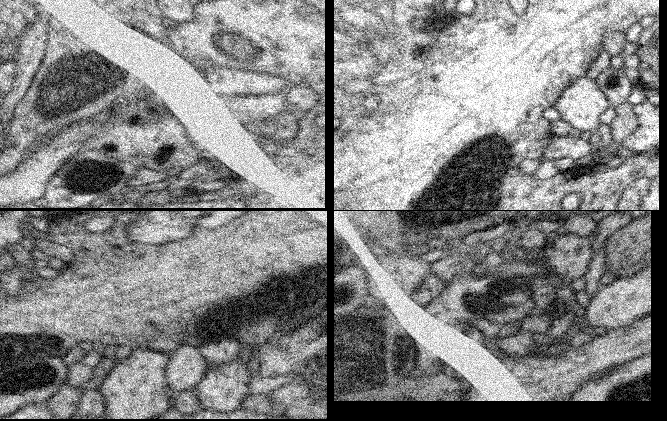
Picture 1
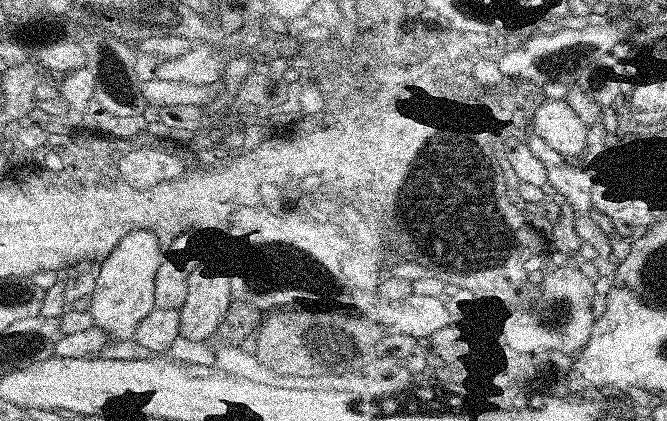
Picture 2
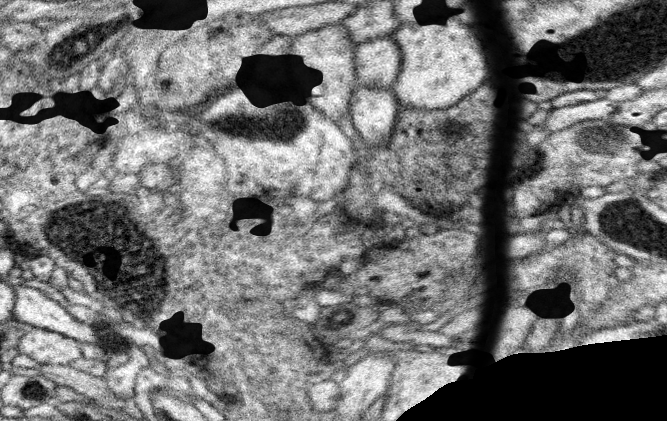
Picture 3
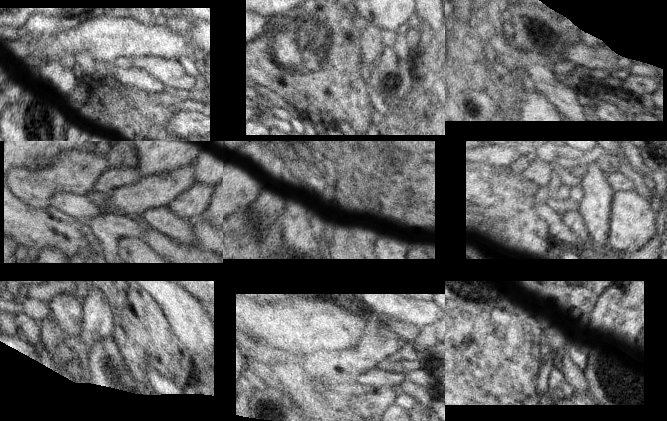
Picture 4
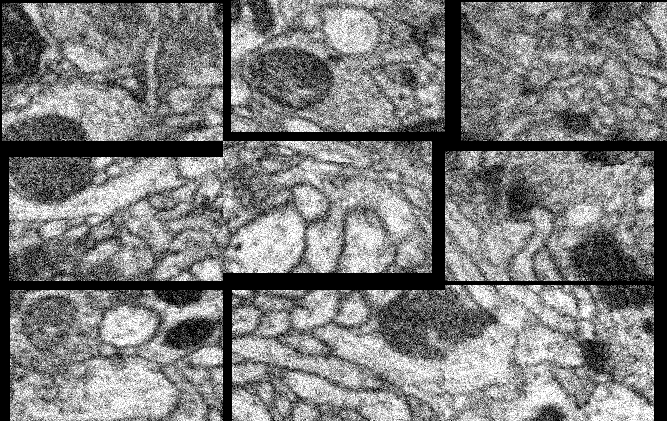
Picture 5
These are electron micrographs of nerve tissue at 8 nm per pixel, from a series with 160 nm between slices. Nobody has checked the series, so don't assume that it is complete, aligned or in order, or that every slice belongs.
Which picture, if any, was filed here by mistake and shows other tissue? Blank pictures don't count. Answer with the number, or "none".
none

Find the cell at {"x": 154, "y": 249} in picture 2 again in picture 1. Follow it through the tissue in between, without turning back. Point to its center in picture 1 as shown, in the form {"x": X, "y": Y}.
{"x": 137, "y": 389}

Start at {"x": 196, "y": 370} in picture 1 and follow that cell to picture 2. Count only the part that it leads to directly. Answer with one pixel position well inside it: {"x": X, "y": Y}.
{"x": 170, "y": 286}

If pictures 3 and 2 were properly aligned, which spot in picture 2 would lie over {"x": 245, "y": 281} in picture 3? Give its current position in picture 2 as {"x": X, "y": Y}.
{"x": 340, "y": 142}

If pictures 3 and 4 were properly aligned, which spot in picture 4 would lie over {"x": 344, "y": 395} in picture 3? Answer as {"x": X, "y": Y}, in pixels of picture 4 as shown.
{"x": 432, "y": 1}

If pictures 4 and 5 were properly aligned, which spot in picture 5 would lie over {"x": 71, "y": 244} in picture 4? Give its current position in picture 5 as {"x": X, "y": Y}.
{"x": 260, "y": 405}

